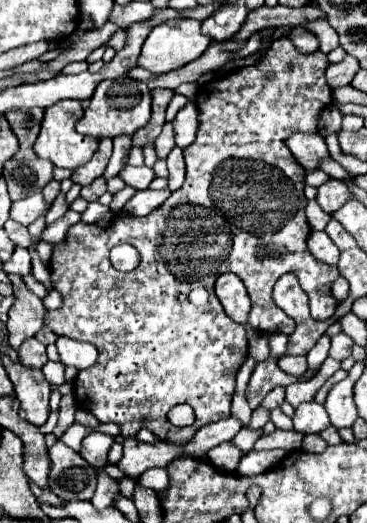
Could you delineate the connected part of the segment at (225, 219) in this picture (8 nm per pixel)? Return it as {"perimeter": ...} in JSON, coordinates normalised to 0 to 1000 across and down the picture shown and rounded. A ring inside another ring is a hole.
{"perimeter":[[[763,73],[725,99],[714,119],[649,130],[610,149],[556,161],[534,180],[545,214],[540,256],[501,287],[501,356],[469,367],[469,375],[403,413],[316,409],[305,432],[289,440],[272,440],[262,428],[213,424],[191,436],[185,459],[169,470],[147,470],[136,497],[142,547],[174,566],[174,585],[125,600],[125,623],[158,642],[245,654],[267,665],[262,696],[218,707],[202,727],[207,772],[251,788],[272,807],[322,811],[332,834],[371,834],[381,818],[403,818],[436,841],[507,845],[540,818],[627,795],[643,711],[676,681],[670,627],[719,639],[757,631],[774,639],[801,635],[801,612],[779,604],[741,570],[741,551],[768,524],[790,520],[817,535],[823,554],[850,570],[856,612],[899,612],[910,604],[921,574],[905,562],[877,562],[872,551],[905,547],[926,524],[921,512],[861,501],[834,478],[834,455],[845,451],[828,409],[834,375],[823,367],[834,325],[823,325],[774,275],[801,252],[861,252],[861,222],[905,199],[905,176],[883,149],[888,126],[894,107],[872,96],[823,103],[790,73]],[[332,463],[349,463],[381,486],[381,505],[360,520],[327,520],[300,505],[300,474]],[[703,470],[736,470],[752,478],[752,489],[703,497]],[[610,520],[638,520],[676,554],[687,593],[670,620],[638,616],[583,562],[583,535]],[[540,547],[561,551],[572,562],[556,585],[529,585],[512,574],[518,554]],[[480,772],[518,772],[529,780],[534,807],[523,815],[480,818],[458,807],[452,792]]]}

